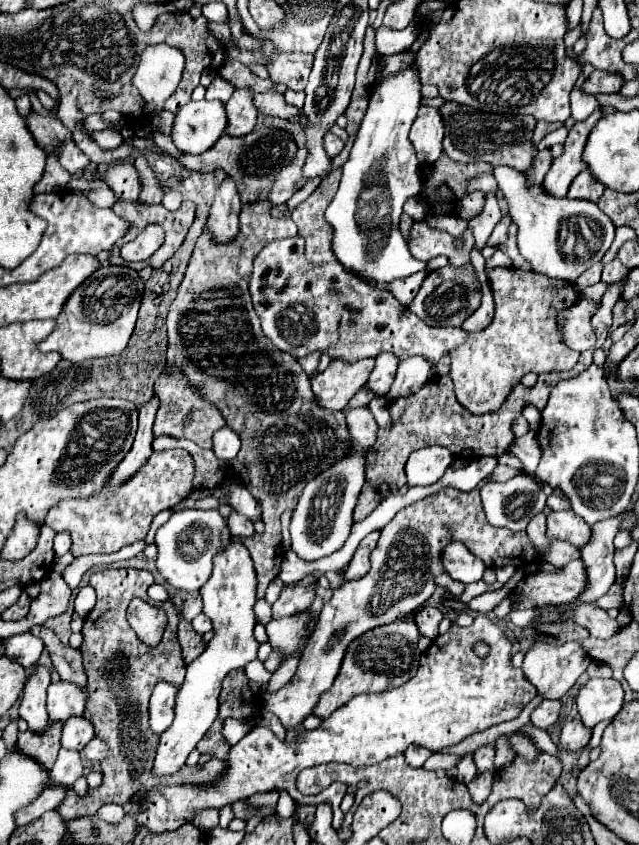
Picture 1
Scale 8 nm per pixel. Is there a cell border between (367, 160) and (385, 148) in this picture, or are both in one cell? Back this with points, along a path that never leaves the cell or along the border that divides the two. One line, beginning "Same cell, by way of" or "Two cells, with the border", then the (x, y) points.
Same cell, by way of (374, 149)

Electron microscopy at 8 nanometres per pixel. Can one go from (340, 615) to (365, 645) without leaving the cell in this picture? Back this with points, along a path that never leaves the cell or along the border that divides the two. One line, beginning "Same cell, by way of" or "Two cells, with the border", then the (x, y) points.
Two cells, with the border (331, 688), (339, 674), (345, 651), (354, 638), (360, 637), (363, 633), (379, 625), (389, 624), (396, 621), (399, 617), (411, 615)

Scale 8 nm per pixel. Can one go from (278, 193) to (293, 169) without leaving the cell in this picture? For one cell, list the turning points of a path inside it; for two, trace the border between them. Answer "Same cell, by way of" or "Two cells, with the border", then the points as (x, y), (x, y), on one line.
Same cell, by way of (284, 181)

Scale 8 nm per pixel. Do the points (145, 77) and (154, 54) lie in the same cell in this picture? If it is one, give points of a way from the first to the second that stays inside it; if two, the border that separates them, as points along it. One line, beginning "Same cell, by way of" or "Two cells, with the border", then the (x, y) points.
Same cell, by way of (154, 66)

